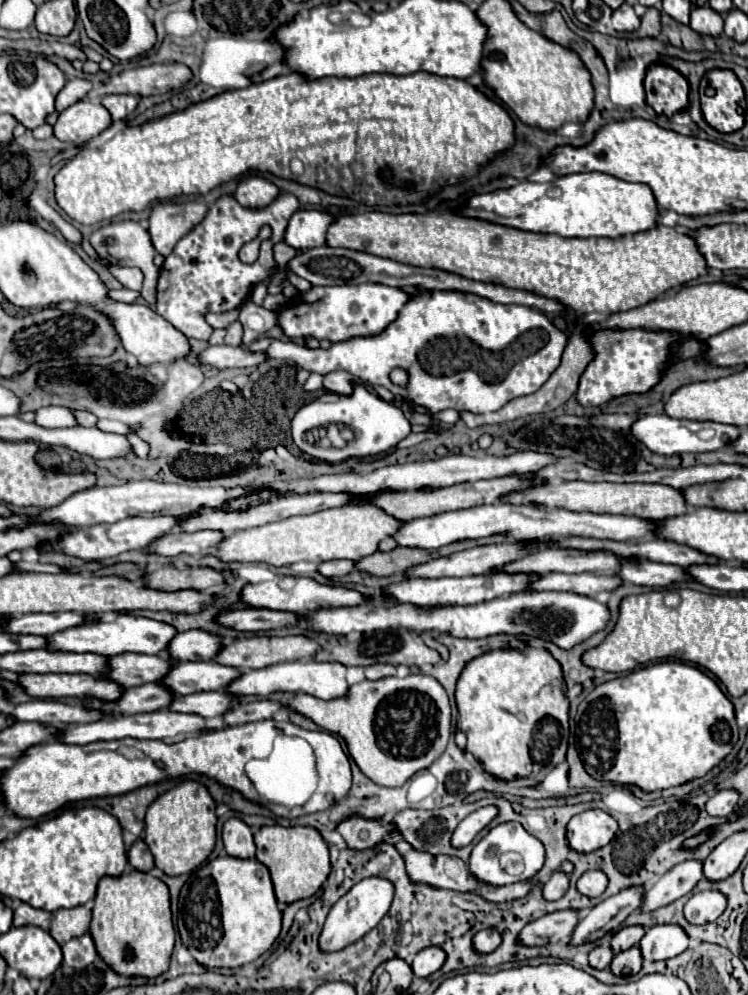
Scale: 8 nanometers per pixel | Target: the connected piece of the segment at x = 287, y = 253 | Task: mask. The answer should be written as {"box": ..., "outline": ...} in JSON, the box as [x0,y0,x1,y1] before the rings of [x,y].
{"box":[273,242,296,264],"outline":[[[283,242],[275,244],[273,252],[274,258],[278,264],[285,263],[296,255],[296,250]]]}

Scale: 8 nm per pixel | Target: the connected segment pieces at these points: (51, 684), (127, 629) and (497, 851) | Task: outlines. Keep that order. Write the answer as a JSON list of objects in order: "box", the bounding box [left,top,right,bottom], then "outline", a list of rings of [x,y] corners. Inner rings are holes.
[{"box":[17,675,121,701],"outline":[[[19,675],[17,685],[25,689],[29,697],[35,699],[57,699],[57,697],[107,697],[107,701],[115,701],[121,689],[119,685],[111,685],[111,681],[95,681],[93,675]]]},{"box":[47,613,177,657],"outline":[[[119,613],[117,619],[113,621],[95,621],[95,623],[83,623],[53,635],[47,635],[47,651],[61,651],[61,653],[97,653],[103,657],[111,657],[111,655],[121,655],[121,653],[159,653],[163,649],[167,649],[167,641],[171,641],[171,637],[177,631],[161,621],[153,621],[147,617],[137,617],[137,615],[129,615],[129,613]]]},{"box":[469,823,545,885],"outline":[[[501,823],[497,827],[493,827],[471,851],[471,857],[469,857],[469,869],[471,873],[479,879],[479,881],[485,881],[485,883],[491,883],[491,885],[509,885],[509,883],[517,883],[517,881],[527,881],[531,879],[535,873],[541,871],[543,867],[543,861],[545,861],[545,847],[543,843],[527,833],[523,829],[523,825],[519,823]],[[503,853],[519,853],[521,859],[523,859],[523,871],[521,875],[509,875],[503,867],[501,867],[501,855]]]}]

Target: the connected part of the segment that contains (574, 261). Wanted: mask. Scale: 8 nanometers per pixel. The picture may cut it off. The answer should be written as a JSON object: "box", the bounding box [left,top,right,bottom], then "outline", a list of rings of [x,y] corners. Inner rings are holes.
{"box":[327,211,707,315],"outline":[[[367,211],[355,215],[337,217],[327,229],[327,245],[329,247],[345,247],[353,251],[363,251],[379,257],[393,259],[399,263],[415,265],[415,267],[431,267],[461,275],[465,279],[495,283],[509,289],[535,291],[541,297],[555,299],[567,309],[575,313],[603,313],[611,315],[617,311],[635,309],[645,305],[647,301],[663,295],[665,291],[679,287],[701,273],[707,271],[703,257],[695,249],[691,237],[671,229],[671,227],[653,227],[649,231],[641,231],[635,235],[619,237],[619,239],[565,239],[561,235],[543,235],[519,231],[479,219],[465,219],[457,213],[381,213]]]}

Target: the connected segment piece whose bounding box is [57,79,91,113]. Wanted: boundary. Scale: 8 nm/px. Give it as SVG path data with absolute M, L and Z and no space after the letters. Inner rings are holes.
M69 79L63 91L57 95L57 113L71 105L71 101L85 99L85 95L91 91L91 81L89 79Z

